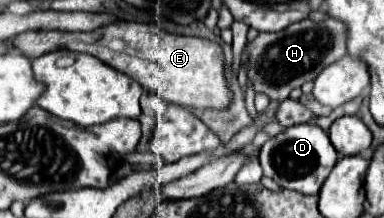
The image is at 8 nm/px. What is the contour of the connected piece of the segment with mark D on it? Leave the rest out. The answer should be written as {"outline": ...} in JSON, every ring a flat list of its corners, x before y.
{"outline":[[315,124,289,126,261,146,261,166,265,176,273,178,281,188,295,190,301,194,319,194,335,162,337,162,337,152,327,132,323,132]]}

